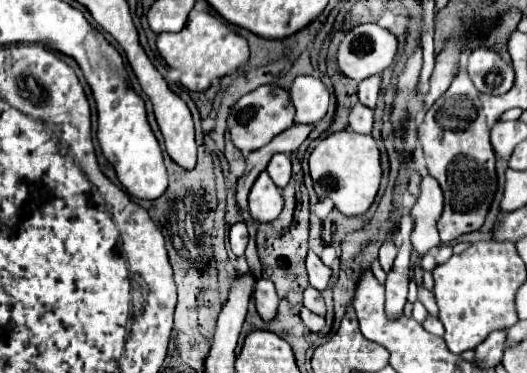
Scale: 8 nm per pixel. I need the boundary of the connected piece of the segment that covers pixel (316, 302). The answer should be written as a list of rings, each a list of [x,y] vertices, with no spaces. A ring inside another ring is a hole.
[[[308,287],[306,291],[304,291],[304,305],[310,309],[310,311],[314,311],[316,315],[326,315],[326,307],[324,307],[324,299],[322,299],[322,295],[318,293],[318,289],[314,289],[314,287]]]

